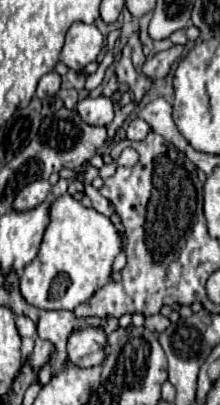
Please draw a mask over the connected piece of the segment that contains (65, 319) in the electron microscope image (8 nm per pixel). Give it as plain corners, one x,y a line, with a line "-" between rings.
44,311
38,319
38,337
56,343
56,359
52,361
52,375
64,369
66,361
66,341
72,327
82,325
70,311

